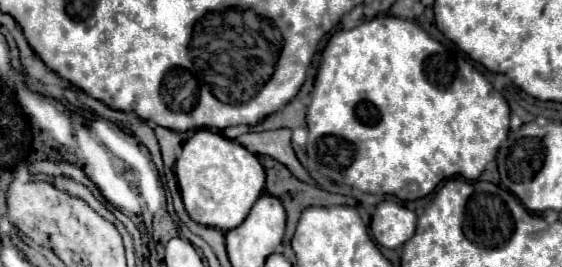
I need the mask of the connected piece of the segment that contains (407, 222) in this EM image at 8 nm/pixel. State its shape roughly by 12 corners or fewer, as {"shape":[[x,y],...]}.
{"shape":[[394,200],[376,206],[370,228],[378,244],[412,238],[416,214]]}

